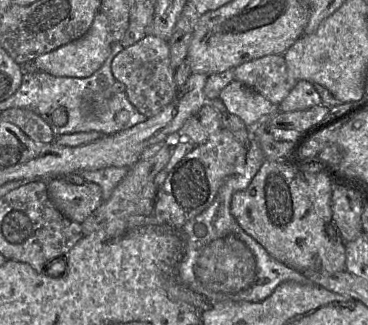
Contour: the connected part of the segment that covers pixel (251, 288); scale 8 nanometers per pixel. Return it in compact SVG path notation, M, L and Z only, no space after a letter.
M272 104L272 110L262 116L257 125L250 127L250 145L247 148L243 172L228 178L218 190L212 204L182 227L185 253L178 267L178 276L190 289L210 300L260 302L268 298L284 282L316 285L301 272L274 259L261 244L241 228L230 211L233 194L249 186L265 161L255 130L258 126L267 124L280 112L278 106Z

